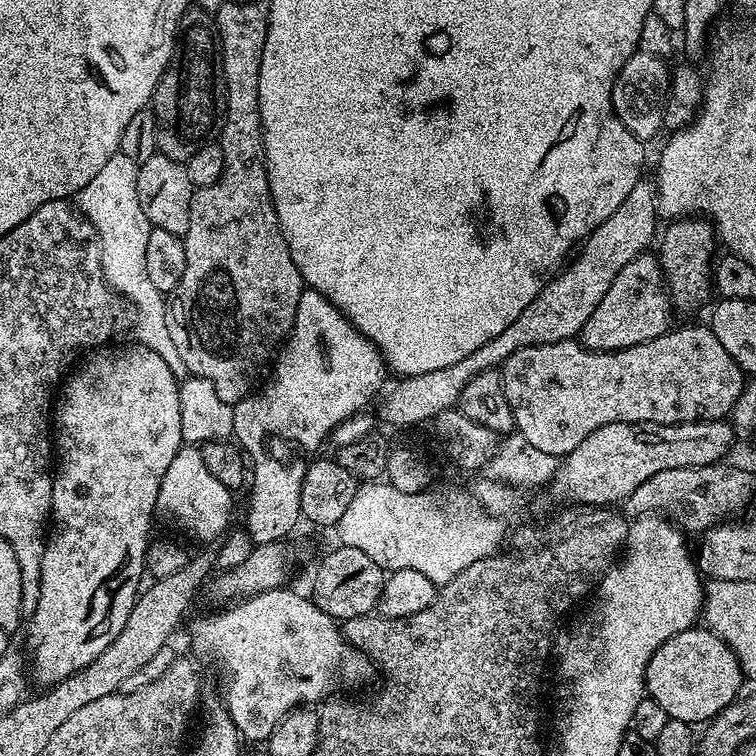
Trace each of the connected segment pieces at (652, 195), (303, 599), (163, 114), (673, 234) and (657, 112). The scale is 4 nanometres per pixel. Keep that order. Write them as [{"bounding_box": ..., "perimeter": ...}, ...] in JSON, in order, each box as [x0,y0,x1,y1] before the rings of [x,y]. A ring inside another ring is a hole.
[{"bounding_box":[380,178,658,428],"perimeter":[[[641,178],[623,200],[622,206],[618,206],[618,210],[614,210],[614,214],[610,214],[610,218],[606,218],[606,222],[602,222],[602,226],[598,226],[583,241],[582,247],[575,253],[576,261],[574,256],[567,267],[557,272],[540,291],[538,298],[534,298],[534,302],[530,302],[530,306],[526,306],[526,310],[522,310],[522,314],[518,314],[518,318],[514,318],[514,322],[502,330],[502,334],[494,334],[490,342],[478,346],[474,354],[454,362],[454,366],[442,366],[442,370],[430,370],[427,374],[397,379],[397,384],[387,389],[388,397],[380,408],[381,418],[396,428],[412,428],[427,420],[428,423],[435,421],[438,414],[451,412],[459,405],[462,389],[470,382],[470,378],[499,369],[506,358],[514,354],[514,350],[579,337],[582,326],[586,326],[586,318],[594,314],[598,302],[602,302],[606,290],[610,290],[610,282],[618,278],[618,270],[622,270],[626,262],[649,247],[652,235],[654,240],[657,235],[656,220],[658,189],[651,179]]]},{"bounding_box":[192,586,370,741],"perimeter":[[[292,586],[260,592],[249,600],[221,607],[213,616],[200,616],[192,624],[192,648],[200,656],[224,662],[228,671],[228,716],[245,741],[267,741],[269,734],[294,708],[316,706],[339,688],[360,688],[368,680],[370,661],[342,635],[337,621],[307,595],[299,596]]]},{"bounding_box":[150,6,227,162],"perimeter":[[[193,6],[180,20],[176,49],[150,101],[156,115],[159,155],[187,162],[197,146],[209,143],[224,119],[224,95],[227,93],[222,70],[222,42],[215,15]]]},{"bounding_box":[659,218,718,312],"perimeter":[[[676,218],[659,237],[660,270],[668,286],[668,295],[673,309],[680,312],[696,312],[714,292],[714,257],[717,255],[718,237],[716,229],[704,218]],[[716,252],[716,253],[715,253]],[[713,255],[713,256],[712,256]]]},{"bounding_box":[610,51,670,142],"perimeter":[[[637,51],[618,70],[618,78],[614,82],[614,90],[610,99],[610,112],[624,131],[638,137],[641,142],[649,142],[664,128],[664,107],[668,97],[668,81],[670,79],[669,61],[662,56],[649,52]]]}]

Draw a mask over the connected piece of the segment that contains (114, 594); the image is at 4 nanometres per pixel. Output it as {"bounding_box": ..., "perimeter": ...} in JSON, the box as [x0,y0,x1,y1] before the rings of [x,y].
{"bounding_box":[26,342,184,686],"perimeter":[[[129,342],[125,348],[112,348],[113,346],[105,346],[103,348],[95,349],[81,363],[79,366],[71,369],[70,375],[72,377],[65,379],[63,383],[59,385],[58,395],[54,400],[54,475],[52,478],[52,514],[50,517],[50,531],[46,536],[46,543],[44,546],[44,553],[42,554],[42,594],[38,594],[38,610],[34,610],[31,620],[27,621],[26,632],[28,628],[28,648],[32,651],[32,660],[30,656],[30,676],[37,680],[41,686],[51,686],[59,683],[60,680],[70,677],[78,670],[82,670],[84,667],[89,666],[112,642],[114,638],[118,637],[121,633],[123,626],[126,624],[126,618],[129,617],[130,612],[134,609],[134,604],[137,600],[138,593],[141,591],[142,583],[140,584],[140,575],[145,575],[146,572],[146,557],[148,555],[148,546],[150,543],[150,535],[148,531],[152,528],[152,516],[156,512],[156,499],[158,498],[158,490],[162,486],[162,478],[166,474],[166,470],[170,470],[170,462],[174,462],[174,454],[178,454],[178,450],[184,444],[182,438],[182,414],[178,410],[178,394],[180,393],[180,384],[178,378],[170,370],[170,366],[166,366],[166,362],[162,362],[162,358],[158,358],[158,354],[154,354],[154,350],[150,350],[145,344],[138,344],[135,342]]]}

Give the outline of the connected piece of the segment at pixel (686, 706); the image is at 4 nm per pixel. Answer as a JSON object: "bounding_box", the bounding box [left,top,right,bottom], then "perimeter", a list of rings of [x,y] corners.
{"bounding_box":[644,626,742,726],"perimeter":[[[693,626],[682,634],[674,634],[674,638],[667,640],[654,653],[646,666],[644,686],[647,695],[654,702],[658,702],[662,710],[666,710],[669,720],[681,720],[693,726],[700,726],[718,715],[727,704],[731,704],[741,695],[740,680],[742,681],[740,664],[730,646],[708,628]]]}

